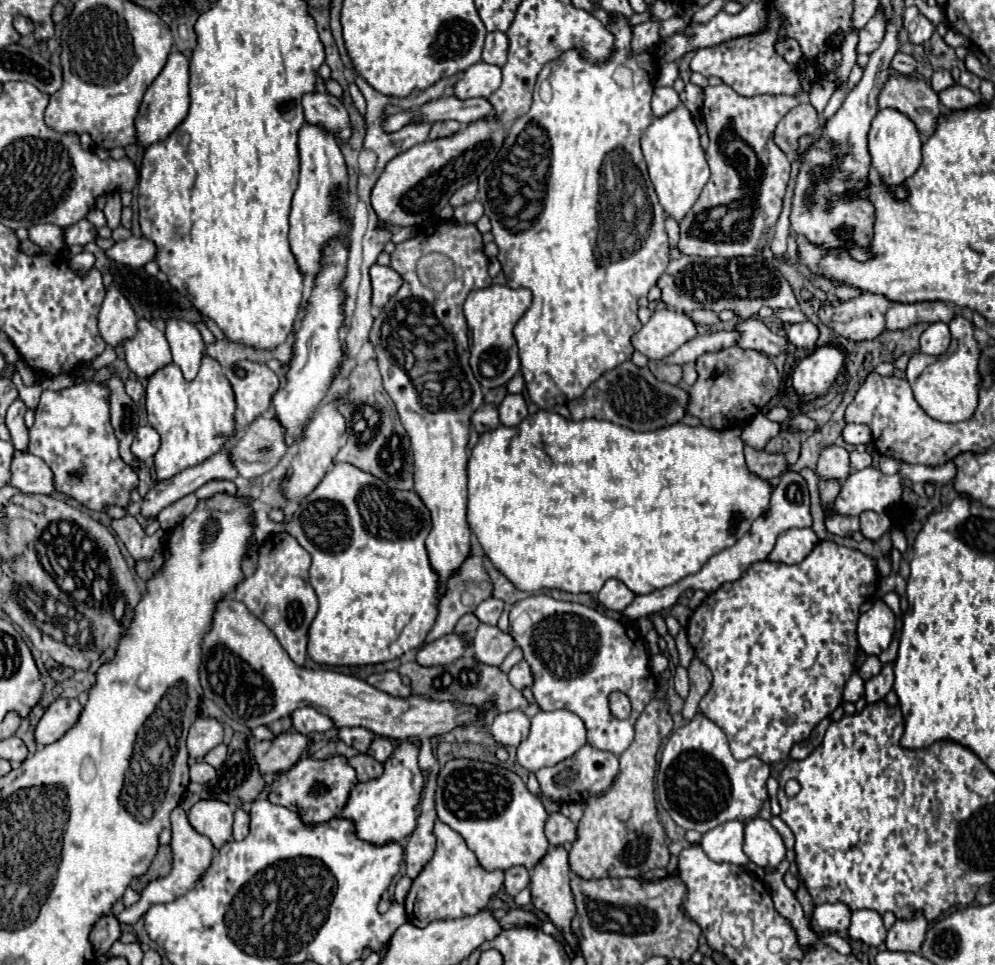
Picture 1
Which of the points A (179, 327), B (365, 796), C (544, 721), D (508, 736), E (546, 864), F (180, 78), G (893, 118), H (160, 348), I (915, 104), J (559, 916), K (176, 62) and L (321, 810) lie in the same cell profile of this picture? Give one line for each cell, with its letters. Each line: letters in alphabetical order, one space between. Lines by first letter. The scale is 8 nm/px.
A
B
C
D
E J
F K
G
H
I
L

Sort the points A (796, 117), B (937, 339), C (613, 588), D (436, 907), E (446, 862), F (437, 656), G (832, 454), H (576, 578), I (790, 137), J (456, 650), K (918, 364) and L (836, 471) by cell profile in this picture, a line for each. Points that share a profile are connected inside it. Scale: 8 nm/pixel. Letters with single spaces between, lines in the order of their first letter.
A I
B
C
D E
F J
G L
H
K

